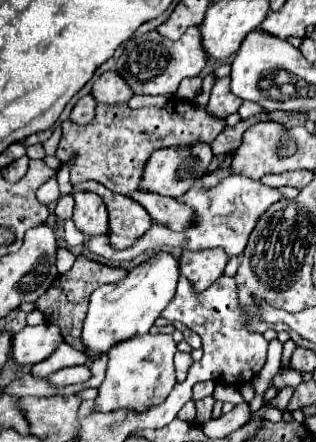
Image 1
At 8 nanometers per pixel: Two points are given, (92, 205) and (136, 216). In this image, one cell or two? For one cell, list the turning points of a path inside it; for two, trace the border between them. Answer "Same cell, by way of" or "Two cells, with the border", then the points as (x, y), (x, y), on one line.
Two cells, with the border (75, 191), (93, 192), (100, 196), (100, 198), (102, 198), (104, 204), (106, 205), (109, 218), (108, 233)

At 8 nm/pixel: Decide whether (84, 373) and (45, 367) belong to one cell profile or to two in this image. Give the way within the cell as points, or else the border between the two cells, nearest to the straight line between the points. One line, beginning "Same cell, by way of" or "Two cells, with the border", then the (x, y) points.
Two cells, with the border (45, 379), (50, 374), (52, 374), (52, 372), (56, 372), (56, 370), (67, 368), (70, 366), (88, 364)

